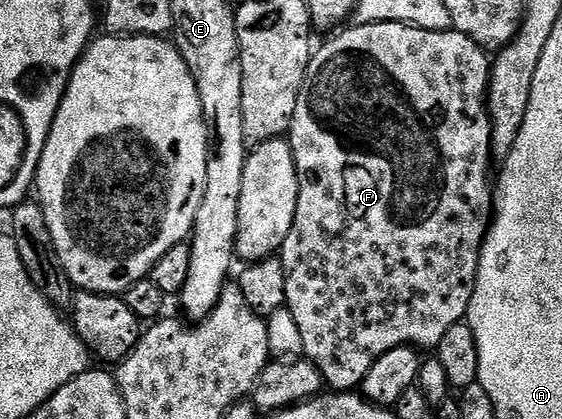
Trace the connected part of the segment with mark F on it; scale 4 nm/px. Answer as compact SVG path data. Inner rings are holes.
M381 20L374 24L357 23L356 28L345 27L337 31L333 40L328 40L320 49L318 47L311 53L311 60L308 68L304 72L304 81L298 94L298 102L294 106L292 115L292 125L286 133L288 145L292 147L292 157L296 167L296 177L298 178L298 206L294 214L294 222L284 239L284 245L280 248L278 259L284 267L285 276L285 305L294 314L294 322L298 324L298 331L302 334L302 346L304 356L311 360L312 364L324 379L325 385L332 392L350 392L359 389L364 383L366 374L382 354L386 354L395 348L413 347L417 350L434 350L442 342L446 330L450 326L461 323L467 317L470 298L474 294L476 285L476 270L480 261L480 248L484 244L484 235L488 232L488 225L492 223L492 201L494 199L494 180L488 177L488 160L490 161L490 149L492 147L492 120L488 117L488 106L486 97L488 94L488 74L490 71L490 56L485 49L474 43L466 34L449 30L446 32L435 32L418 28L415 24L401 24L398 20Z

